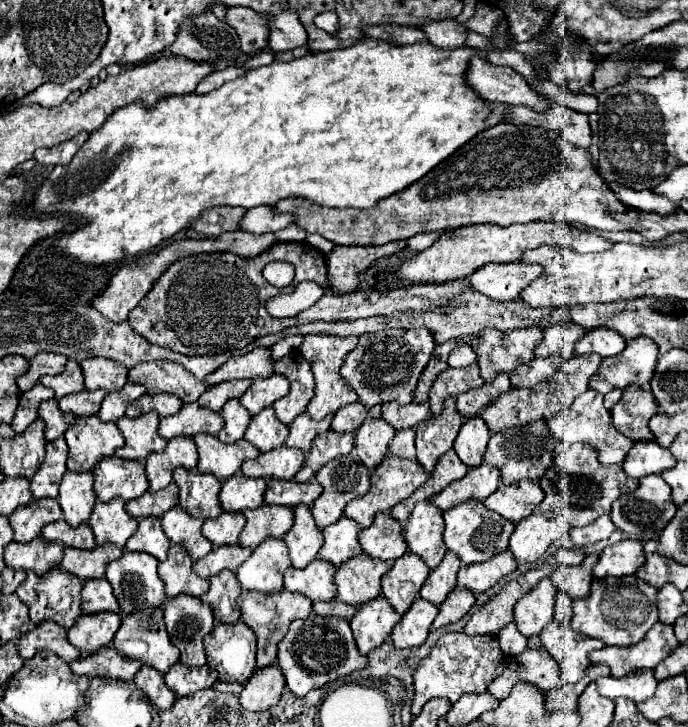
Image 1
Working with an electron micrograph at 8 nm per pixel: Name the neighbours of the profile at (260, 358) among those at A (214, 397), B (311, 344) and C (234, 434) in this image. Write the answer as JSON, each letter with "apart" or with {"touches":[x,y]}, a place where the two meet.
{"A":{"touches":[231,379]},"B":"apart","C":"apart"}

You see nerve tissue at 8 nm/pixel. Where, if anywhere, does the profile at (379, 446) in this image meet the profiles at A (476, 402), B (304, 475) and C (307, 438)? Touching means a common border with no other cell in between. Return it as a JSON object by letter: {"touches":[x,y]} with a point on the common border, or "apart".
{"A":"apart","B":{"touches":[354,442]},"C":"apart"}

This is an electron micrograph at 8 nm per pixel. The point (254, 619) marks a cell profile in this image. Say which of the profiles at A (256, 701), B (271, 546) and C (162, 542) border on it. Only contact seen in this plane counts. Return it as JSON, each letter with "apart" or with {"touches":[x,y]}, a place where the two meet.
{"A":{"touches":[266,665]},"B":{"touches":[263,592]},"C":"apart"}

